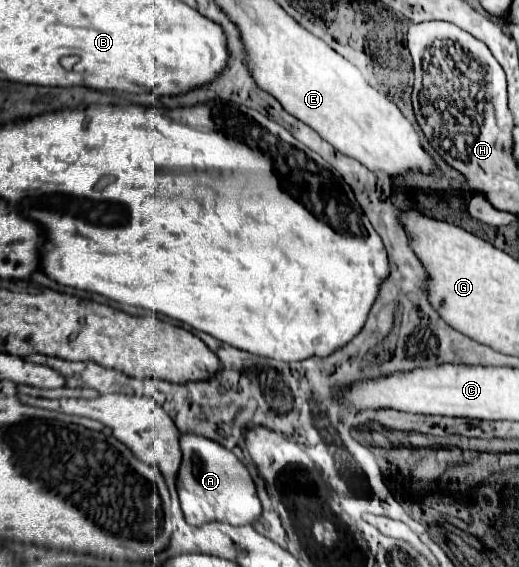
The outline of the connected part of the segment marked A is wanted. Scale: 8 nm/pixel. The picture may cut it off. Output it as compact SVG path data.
M182 434L180 444L182 466L178 472L178 496L186 522L196 528L208 522L252 526L262 514L262 504L248 468L230 450L212 440L194 434Z

